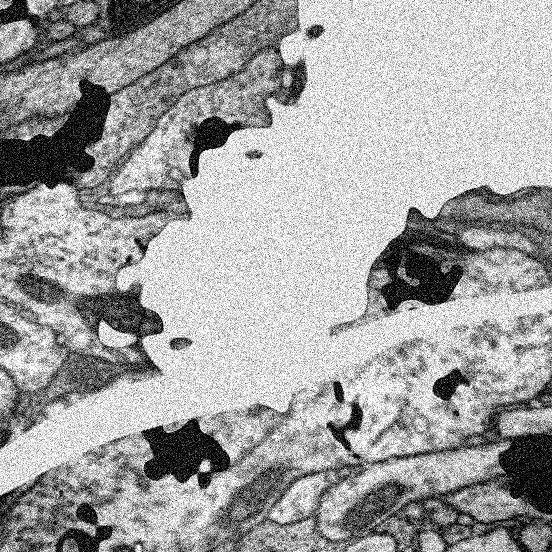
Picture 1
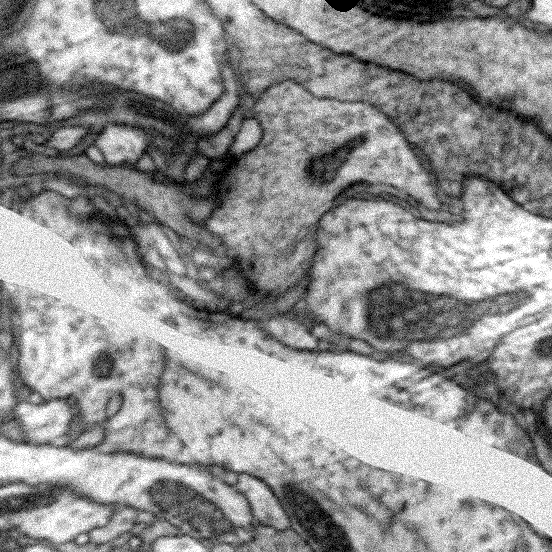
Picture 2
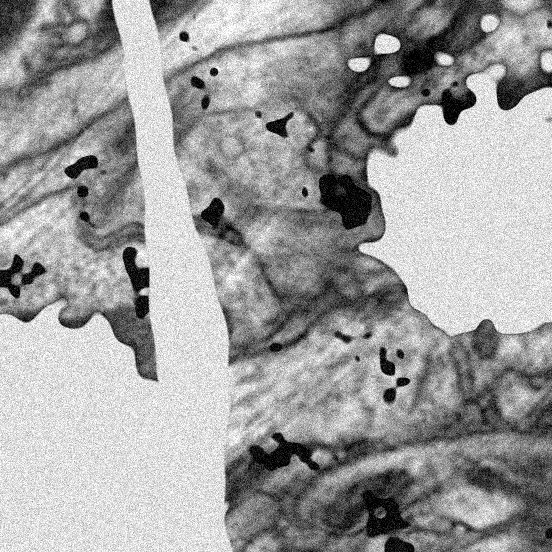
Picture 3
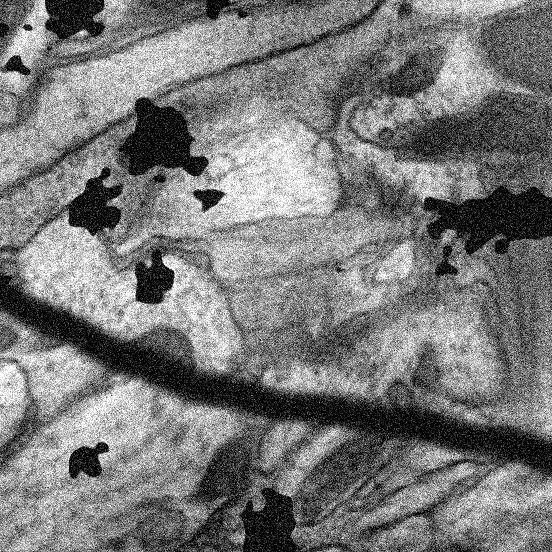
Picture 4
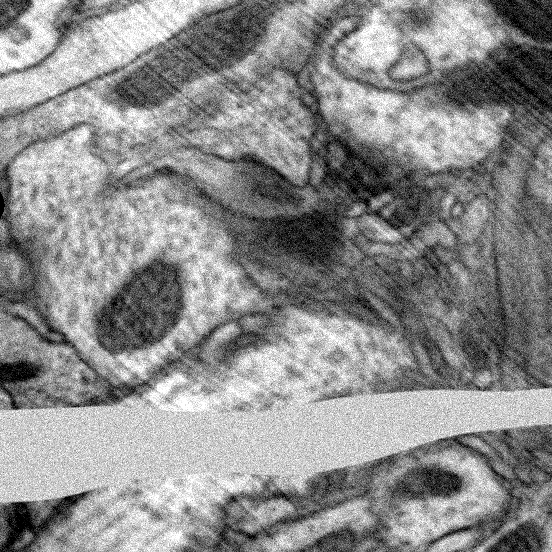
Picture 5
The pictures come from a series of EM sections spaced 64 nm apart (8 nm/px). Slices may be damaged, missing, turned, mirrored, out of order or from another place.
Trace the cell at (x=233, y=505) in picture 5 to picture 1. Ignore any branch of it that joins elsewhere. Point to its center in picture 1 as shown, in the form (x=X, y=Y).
(x=303, y=497)

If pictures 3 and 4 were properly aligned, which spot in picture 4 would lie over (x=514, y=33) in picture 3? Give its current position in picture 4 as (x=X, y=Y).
(x=458, y=78)

